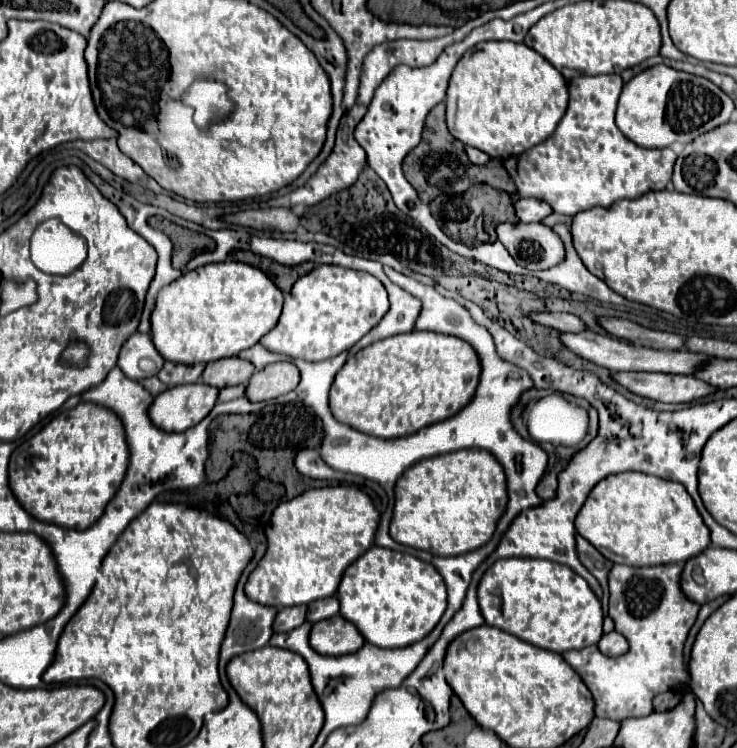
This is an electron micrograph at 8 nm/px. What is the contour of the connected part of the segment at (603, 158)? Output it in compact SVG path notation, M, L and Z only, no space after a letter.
M581 75L569 81L569 105L555 133L547 141L527 149L527 153L521 155L521 165L519 165L519 157L515 159L509 157L503 161L503 167L507 169L507 173L511 175L517 187L515 195L511 195L513 203L523 197L535 197L541 201L547 201L555 213L573 217L575 213L585 211L585 203L587 203L587 209L597 205L611 207L611 203L619 199L633 199L647 191L665 189L665 185L671 179L673 163L677 155L673 153L671 147L663 147L663 149L639 147L617 129L615 107L617 107L621 89L623 89L623 81L619 75L595 75L595 77Z

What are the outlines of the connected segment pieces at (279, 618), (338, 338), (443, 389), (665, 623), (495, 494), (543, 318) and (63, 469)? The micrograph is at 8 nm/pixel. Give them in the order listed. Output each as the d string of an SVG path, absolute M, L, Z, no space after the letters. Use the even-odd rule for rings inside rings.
M295 605L295 607L279 609L275 615L275 621L273 621L273 631L285 633L285 631L299 627L305 621L305 613L307 613L307 605Z
M317 265L311 273L297 279L291 297L285 297L277 325L259 343L273 353L283 353L293 359L325 361L351 349L381 321L387 309L387 291L373 275L345 267Z
M411 331L377 341L345 361L329 391L335 419L361 433L393 439L455 415L479 383L479 357L465 341L431 331Z
M681 563L675 565L655 565L655 567L629 567L629 565L613 565L609 569L609 617L615 623L615 631L621 633L627 643L629 651L619 657L607 657L597 647L583 647L577 651L565 651L563 659L575 669L575 673L583 679L587 689L595 701L595 717L607 719L627 719L627 717L643 717L653 711L653 697L663 691L673 691L679 683L689 681L689 673L683 667L683 645L691 625L695 623L699 605L689 601L681 587Z
M463 449L415 463L395 485L389 535L401 543L441 557L455 557L485 545L507 507L505 473L499 461L481 449Z
M529 313L527 315L533 323L557 329L557 331L583 331L585 325L579 317L571 313Z
M95 403L63 409L37 435L23 441L9 461L9 487L35 519L67 529L87 529L105 511L129 465L119 417Z

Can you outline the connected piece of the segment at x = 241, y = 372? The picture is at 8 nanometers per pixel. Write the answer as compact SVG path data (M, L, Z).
M227 357L227 359L219 359L215 363L207 363L201 381L211 387L217 387L217 389L223 389L229 385L241 385L241 383L249 381L253 369L255 367L245 359Z

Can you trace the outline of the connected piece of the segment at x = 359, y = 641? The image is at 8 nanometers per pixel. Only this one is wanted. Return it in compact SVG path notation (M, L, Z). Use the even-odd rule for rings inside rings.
M335 615L311 627L309 643L319 655L347 655L361 649L365 639L355 625L341 615Z

